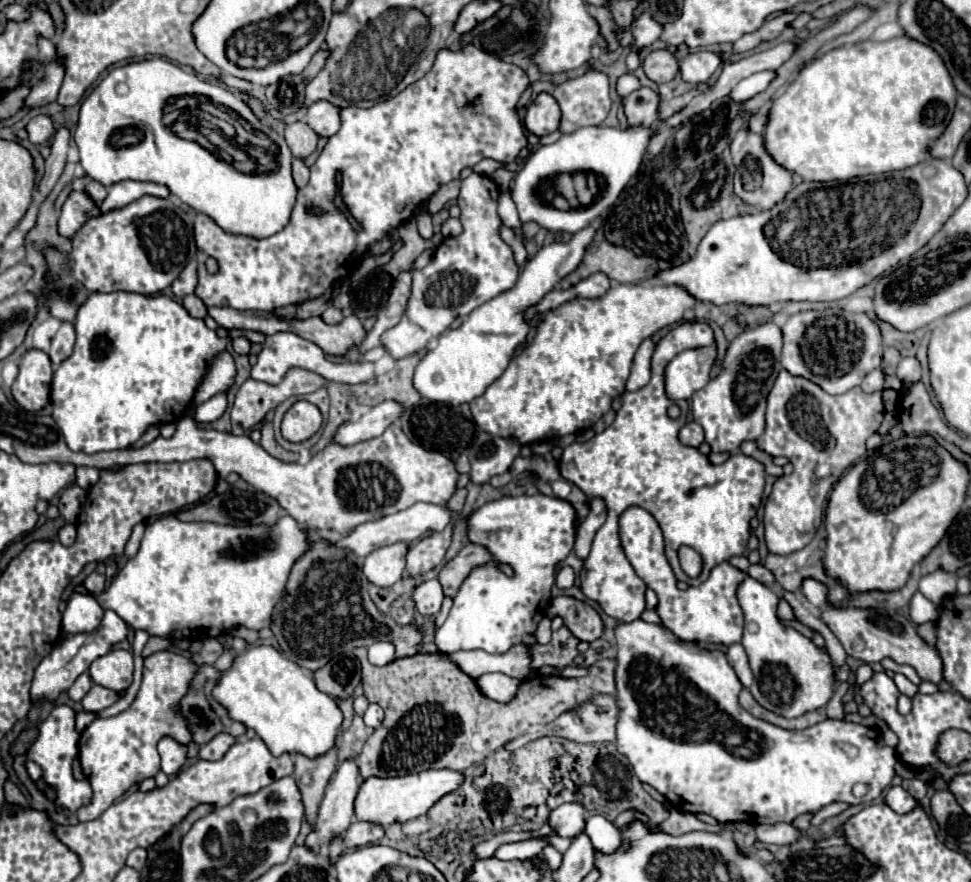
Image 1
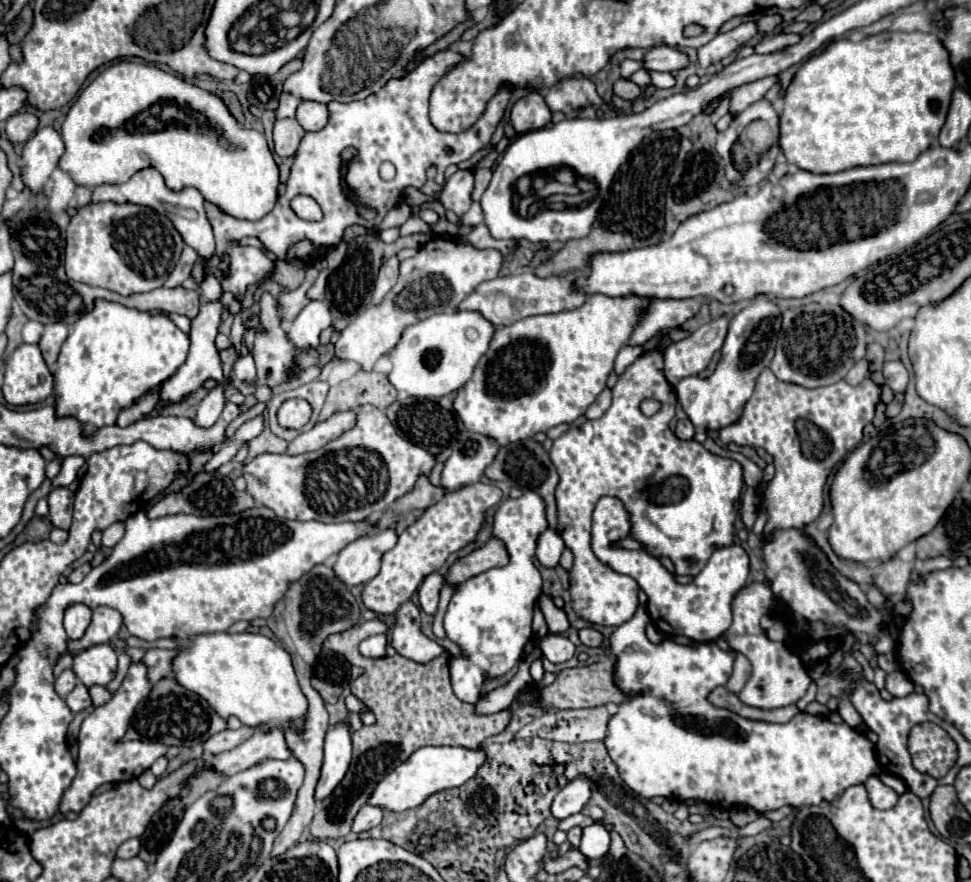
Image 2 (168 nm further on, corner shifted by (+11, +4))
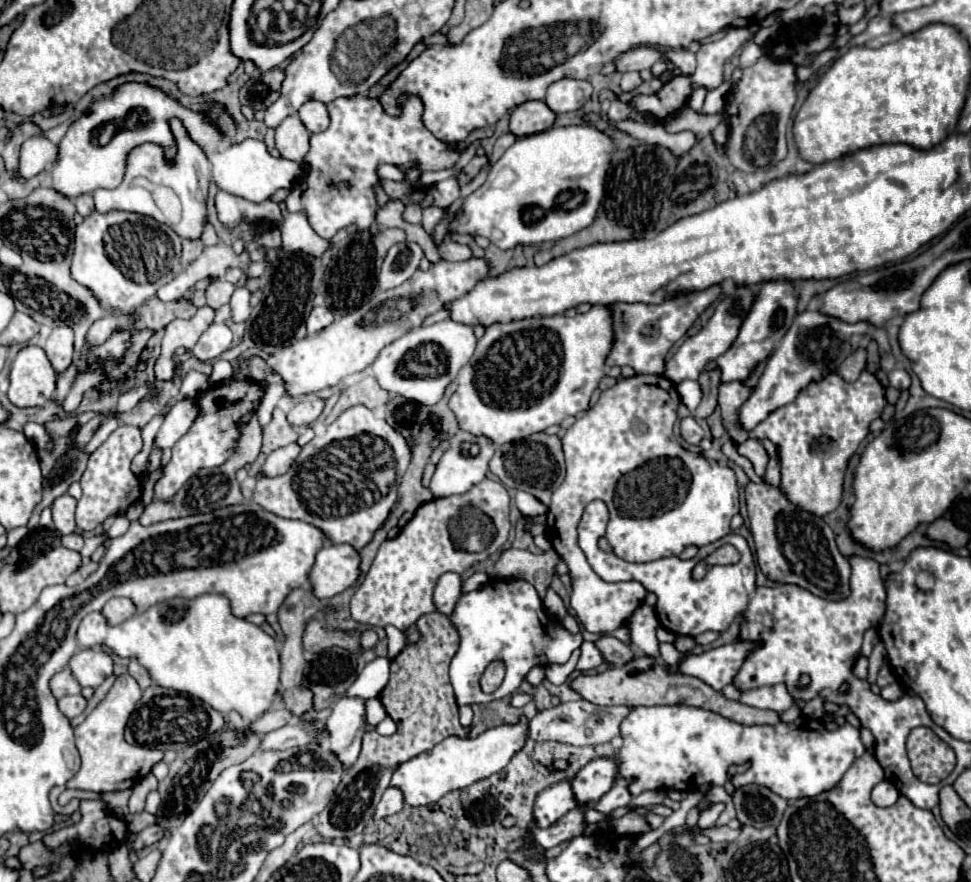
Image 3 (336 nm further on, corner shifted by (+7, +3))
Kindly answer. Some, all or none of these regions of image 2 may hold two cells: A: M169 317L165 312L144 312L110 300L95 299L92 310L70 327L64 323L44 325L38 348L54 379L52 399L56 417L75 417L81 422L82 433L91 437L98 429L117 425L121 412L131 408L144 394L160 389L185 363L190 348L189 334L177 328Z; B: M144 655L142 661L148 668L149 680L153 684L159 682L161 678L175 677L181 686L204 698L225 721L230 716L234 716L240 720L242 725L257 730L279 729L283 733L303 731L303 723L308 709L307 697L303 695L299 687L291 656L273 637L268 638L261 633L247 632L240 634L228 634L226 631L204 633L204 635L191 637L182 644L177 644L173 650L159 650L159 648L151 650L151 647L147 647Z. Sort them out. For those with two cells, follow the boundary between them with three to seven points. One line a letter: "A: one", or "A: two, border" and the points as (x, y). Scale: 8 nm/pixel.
A: two, border (68, 327), (66, 337), (62, 342), (52, 368)
B: two, border (176, 647), (176, 652), (171, 659), (171, 675)

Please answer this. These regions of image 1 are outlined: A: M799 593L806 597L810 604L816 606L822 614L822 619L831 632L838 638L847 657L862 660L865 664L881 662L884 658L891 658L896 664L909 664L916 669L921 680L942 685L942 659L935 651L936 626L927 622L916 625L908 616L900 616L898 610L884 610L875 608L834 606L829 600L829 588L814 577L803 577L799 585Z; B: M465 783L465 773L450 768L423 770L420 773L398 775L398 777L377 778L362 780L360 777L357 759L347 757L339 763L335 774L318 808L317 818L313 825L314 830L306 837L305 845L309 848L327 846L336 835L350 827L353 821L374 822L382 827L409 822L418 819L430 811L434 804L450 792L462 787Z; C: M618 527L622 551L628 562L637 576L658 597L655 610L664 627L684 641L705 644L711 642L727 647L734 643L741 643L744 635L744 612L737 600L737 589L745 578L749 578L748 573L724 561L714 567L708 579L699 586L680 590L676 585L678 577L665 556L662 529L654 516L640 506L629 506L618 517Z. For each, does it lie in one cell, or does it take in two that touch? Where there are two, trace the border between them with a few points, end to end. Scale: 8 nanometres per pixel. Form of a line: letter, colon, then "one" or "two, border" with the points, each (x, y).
A: two, border (917, 625), (915, 627), (917, 633), (929, 645), (934, 646)
B: two, border (362, 780), (357, 789), (353, 804), (355, 820)
C: one

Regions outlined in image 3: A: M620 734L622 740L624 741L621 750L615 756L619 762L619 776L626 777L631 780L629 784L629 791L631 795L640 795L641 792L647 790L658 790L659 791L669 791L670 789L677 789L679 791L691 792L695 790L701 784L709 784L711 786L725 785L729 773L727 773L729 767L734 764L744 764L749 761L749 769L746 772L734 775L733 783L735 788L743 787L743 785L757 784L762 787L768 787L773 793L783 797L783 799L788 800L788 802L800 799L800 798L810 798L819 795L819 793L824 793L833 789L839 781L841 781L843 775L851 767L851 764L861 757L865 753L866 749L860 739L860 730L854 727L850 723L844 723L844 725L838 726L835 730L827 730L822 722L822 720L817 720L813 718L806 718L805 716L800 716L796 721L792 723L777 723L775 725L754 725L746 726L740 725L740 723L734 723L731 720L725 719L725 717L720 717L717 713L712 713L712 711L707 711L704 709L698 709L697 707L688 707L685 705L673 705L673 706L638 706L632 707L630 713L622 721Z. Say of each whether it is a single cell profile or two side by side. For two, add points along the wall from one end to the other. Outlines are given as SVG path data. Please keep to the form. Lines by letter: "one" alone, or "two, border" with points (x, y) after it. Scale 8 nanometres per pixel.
A: one

